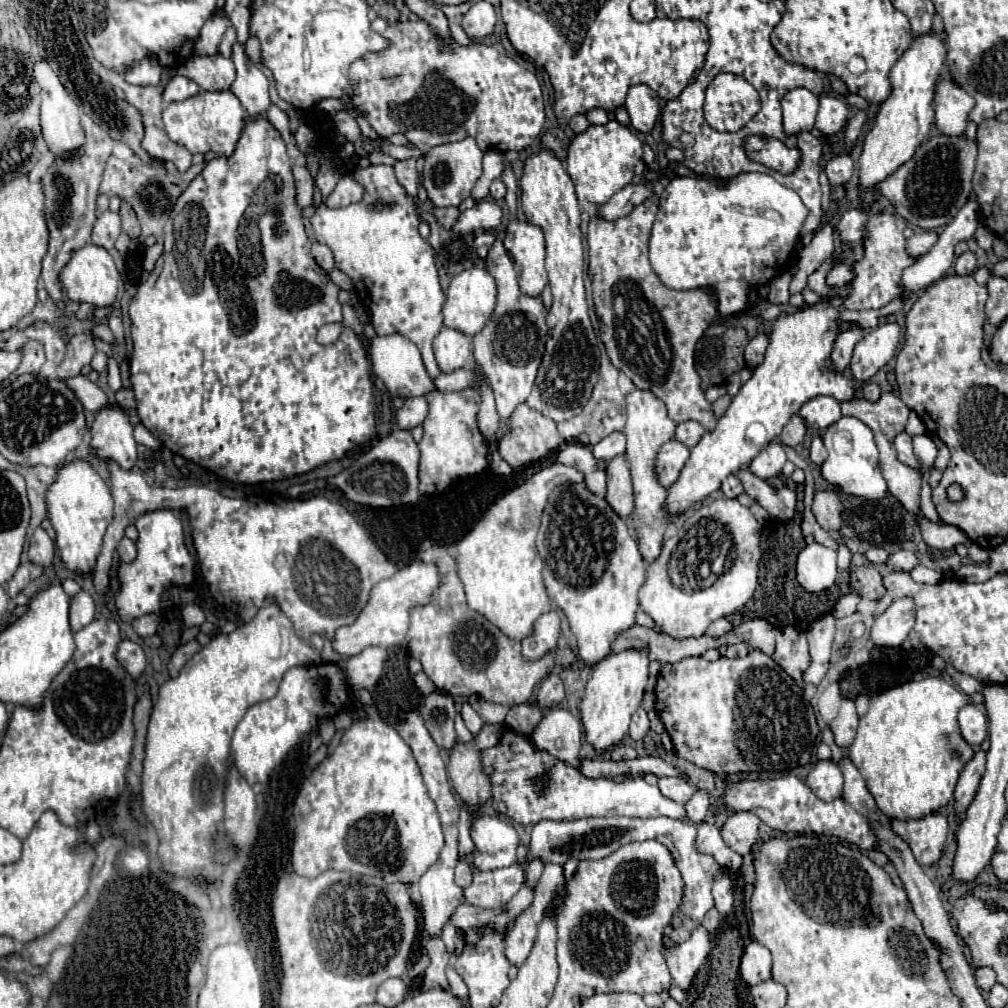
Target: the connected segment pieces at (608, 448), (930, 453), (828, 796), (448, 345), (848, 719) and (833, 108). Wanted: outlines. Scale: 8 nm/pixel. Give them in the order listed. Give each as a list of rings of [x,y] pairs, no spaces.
[[[612,433],[614,437],[606,437],[596,445],[596,451],[600,451],[600,459],[610,461],[614,455],[620,455],[620,449],[624,451],[624,433]]]
[[[916,435],[914,437],[914,453],[918,455],[918,459],[922,463],[922,473],[924,473],[928,467],[932,467],[938,449],[928,435]]]
[[[818,761],[810,775],[806,777],[806,785],[822,801],[832,801],[842,795],[844,777],[834,761]]]
[[[442,327],[434,341],[434,355],[442,373],[452,373],[452,369],[462,369],[470,363],[472,355],[470,337],[466,337],[456,329]]]
[[[844,699],[838,717],[830,723],[836,745],[842,747],[842,749],[848,749],[850,743],[854,741],[854,737],[856,737],[856,727],[858,727],[858,715],[856,715],[854,701]]]
[[[822,95],[820,97],[820,109],[818,109],[818,117],[816,117],[816,127],[832,137],[836,133],[840,133],[846,127],[848,121],[848,105],[844,99],[838,97],[830,97],[830,95]]]

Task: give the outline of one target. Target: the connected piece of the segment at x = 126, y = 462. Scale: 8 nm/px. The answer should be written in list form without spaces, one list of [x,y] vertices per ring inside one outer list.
[[[106,407],[92,423],[90,451],[98,459],[116,461],[122,469],[132,469],[138,457],[132,431],[134,425],[128,421],[120,407]]]

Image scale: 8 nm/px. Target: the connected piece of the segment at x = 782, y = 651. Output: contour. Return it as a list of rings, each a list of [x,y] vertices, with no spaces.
[[[784,627],[776,633],[776,649],[772,659],[796,681],[802,681],[802,673],[810,665],[806,635],[794,627]]]

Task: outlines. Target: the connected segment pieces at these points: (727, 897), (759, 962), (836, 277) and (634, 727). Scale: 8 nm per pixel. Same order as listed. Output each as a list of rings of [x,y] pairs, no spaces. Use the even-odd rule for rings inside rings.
[[[726,873],[718,875],[714,879],[714,901],[716,901],[716,909],[720,911],[722,917],[726,917],[730,911],[732,911],[732,903],[734,903],[734,897],[732,897],[732,885],[730,885],[730,877]]]
[[[750,941],[744,949],[742,963],[740,963],[740,975],[744,983],[756,985],[760,981],[766,981],[772,975],[770,967],[772,967],[770,951],[764,945],[760,945],[758,941]]]
[[[838,263],[838,265],[830,271],[830,275],[828,275],[828,285],[832,285],[832,287],[842,287],[842,285],[850,283],[852,277],[854,277],[852,267],[850,267],[848,263]]]
[[[638,709],[638,711],[632,715],[630,737],[632,737],[632,741],[640,741],[646,733],[648,733],[648,715],[646,715],[644,709]]]

